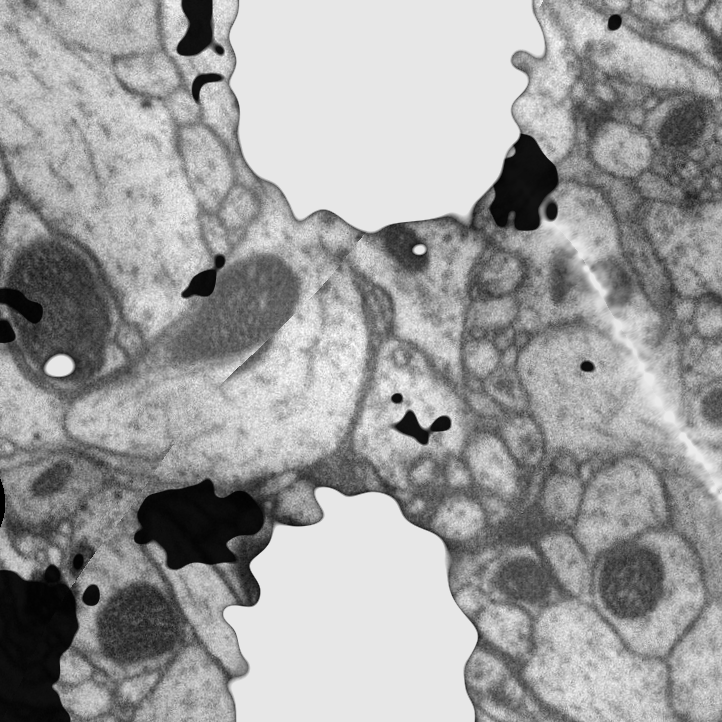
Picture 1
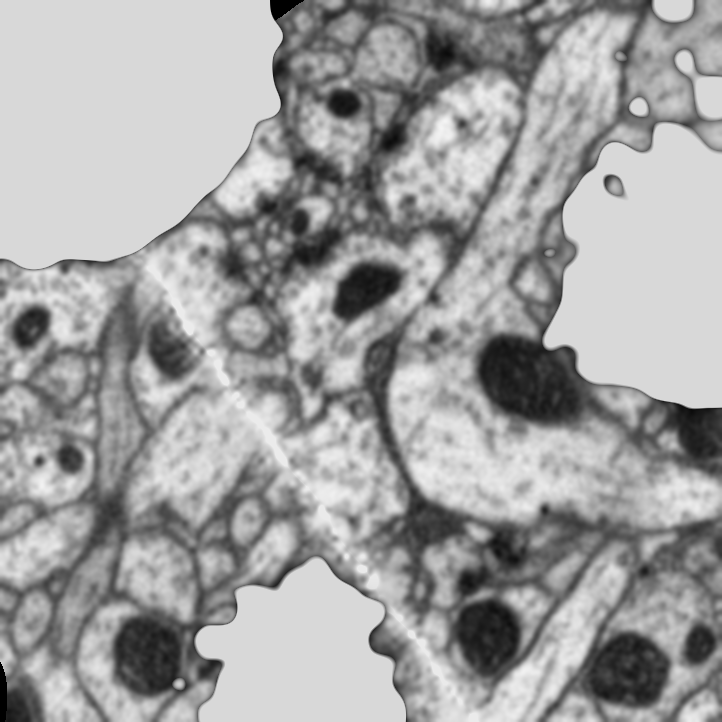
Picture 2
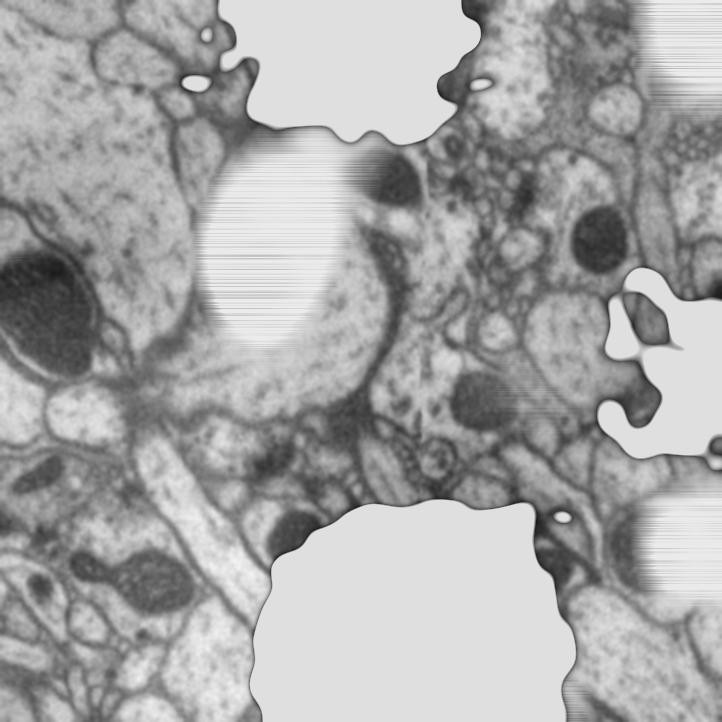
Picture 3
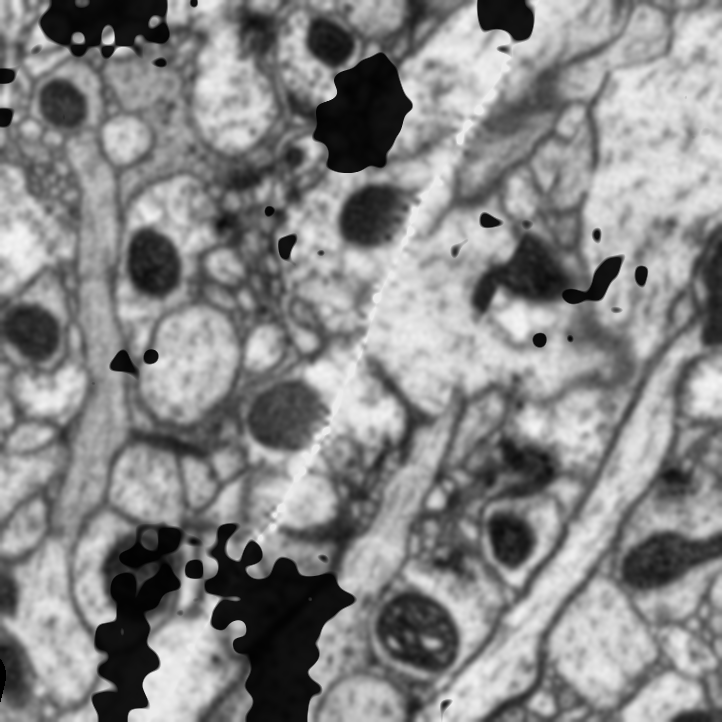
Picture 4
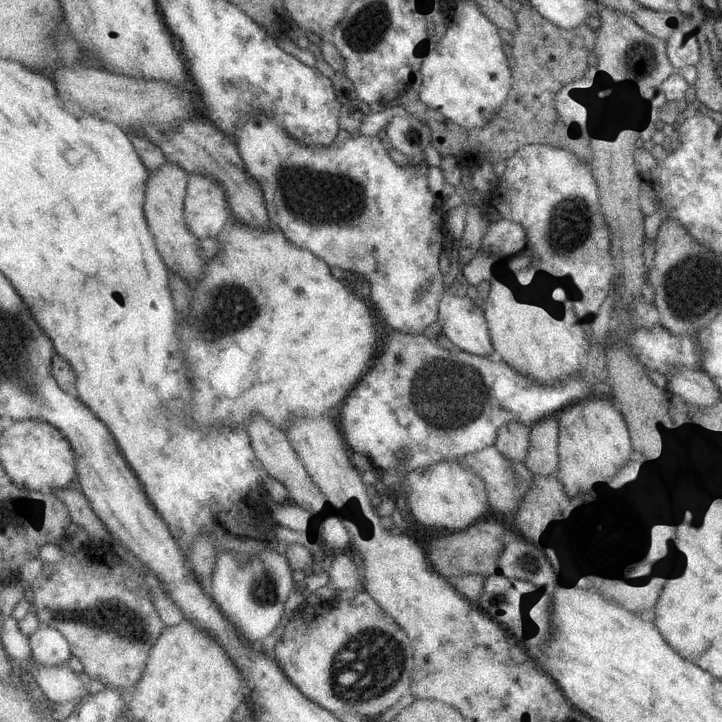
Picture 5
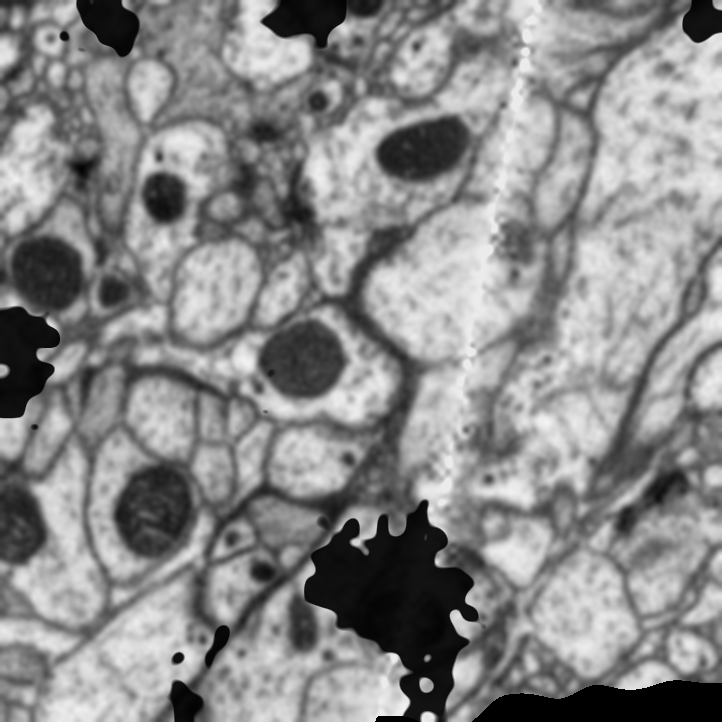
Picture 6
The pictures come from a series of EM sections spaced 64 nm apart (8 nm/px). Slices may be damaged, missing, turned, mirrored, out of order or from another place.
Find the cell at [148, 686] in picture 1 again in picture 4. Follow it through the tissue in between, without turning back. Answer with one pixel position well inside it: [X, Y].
[690, 655]

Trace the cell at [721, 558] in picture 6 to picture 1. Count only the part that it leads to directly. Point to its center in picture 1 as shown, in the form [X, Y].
[64, 665]

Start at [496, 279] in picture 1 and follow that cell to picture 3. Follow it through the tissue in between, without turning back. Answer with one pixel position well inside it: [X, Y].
[520, 250]

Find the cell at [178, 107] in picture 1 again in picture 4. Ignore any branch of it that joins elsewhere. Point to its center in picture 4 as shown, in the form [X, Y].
[575, 114]

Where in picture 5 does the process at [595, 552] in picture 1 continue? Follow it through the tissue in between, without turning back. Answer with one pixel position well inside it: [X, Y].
[592, 444]

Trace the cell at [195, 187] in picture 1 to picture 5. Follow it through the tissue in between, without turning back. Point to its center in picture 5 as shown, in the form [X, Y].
[165, 189]

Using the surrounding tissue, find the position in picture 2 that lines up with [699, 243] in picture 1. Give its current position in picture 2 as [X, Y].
[84, 302]

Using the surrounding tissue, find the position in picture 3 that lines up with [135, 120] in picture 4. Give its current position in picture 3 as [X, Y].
[609, 91]

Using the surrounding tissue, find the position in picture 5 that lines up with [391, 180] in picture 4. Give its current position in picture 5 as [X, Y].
[318, 171]

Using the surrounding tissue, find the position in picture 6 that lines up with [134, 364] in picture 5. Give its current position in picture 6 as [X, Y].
[620, 293]

